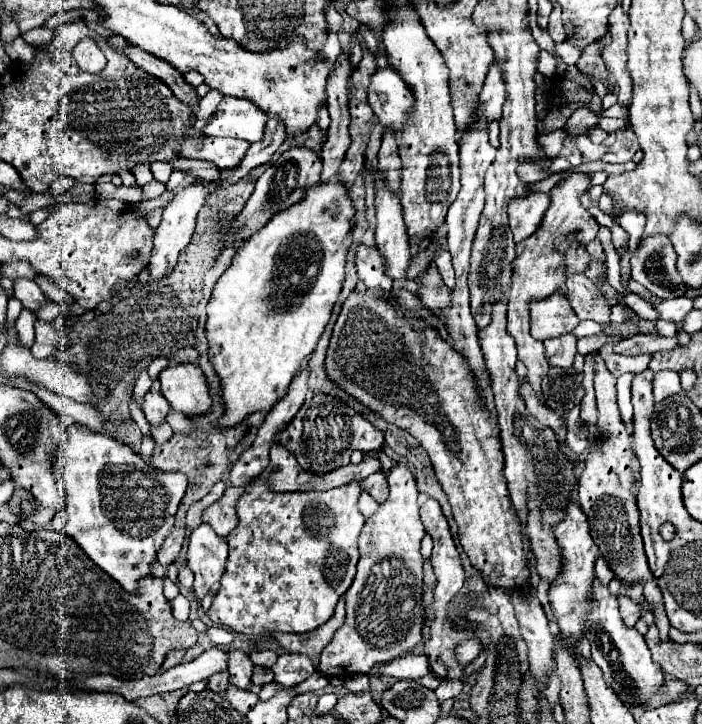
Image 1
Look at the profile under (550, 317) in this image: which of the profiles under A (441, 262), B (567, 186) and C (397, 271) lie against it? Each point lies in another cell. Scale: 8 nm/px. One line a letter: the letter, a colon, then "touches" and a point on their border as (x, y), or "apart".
A: apart
B: touches (530, 316)
C: apart

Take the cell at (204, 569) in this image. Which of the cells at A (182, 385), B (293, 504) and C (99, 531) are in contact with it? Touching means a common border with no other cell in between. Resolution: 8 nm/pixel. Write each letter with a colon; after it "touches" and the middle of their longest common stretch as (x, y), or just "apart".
A: apart
B: touches (226, 559)
C: apart

